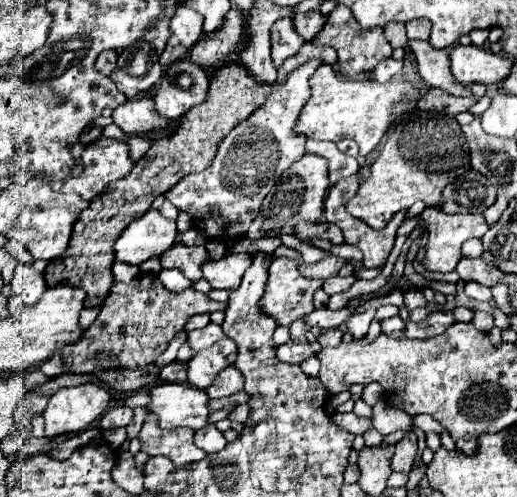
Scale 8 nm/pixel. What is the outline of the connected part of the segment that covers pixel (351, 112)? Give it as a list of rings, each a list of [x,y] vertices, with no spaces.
[[[320,65],[310,79],[312,97],[302,107],[302,113],[296,123],[296,133],[304,133],[306,137],[316,137],[324,141],[340,141],[350,137],[358,143],[360,155],[368,155],[376,145],[380,145],[388,127],[404,113],[416,109],[416,101],[420,97],[420,89],[402,79],[394,77],[386,83],[374,83],[370,79],[354,81],[334,69],[334,65]]]

